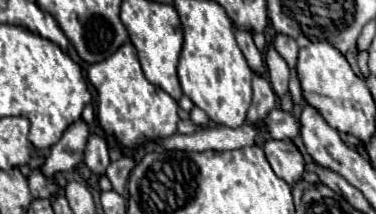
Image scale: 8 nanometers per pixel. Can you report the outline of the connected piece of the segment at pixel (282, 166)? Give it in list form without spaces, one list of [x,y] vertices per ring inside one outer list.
[[[269,140],[263,146],[265,156],[279,178],[289,186],[297,184],[305,174],[305,158],[291,140]]]

